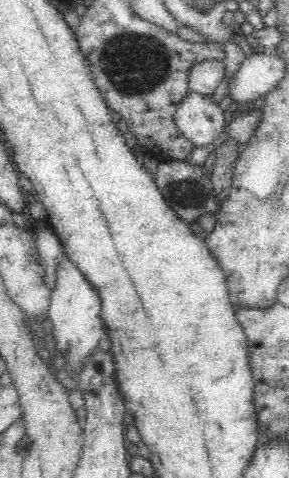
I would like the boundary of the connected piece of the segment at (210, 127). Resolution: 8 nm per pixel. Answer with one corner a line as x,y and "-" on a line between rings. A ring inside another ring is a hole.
193,92
179,102
175,121
178,130
193,147
213,143
225,127
225,115
221,106
211,101
211,95

